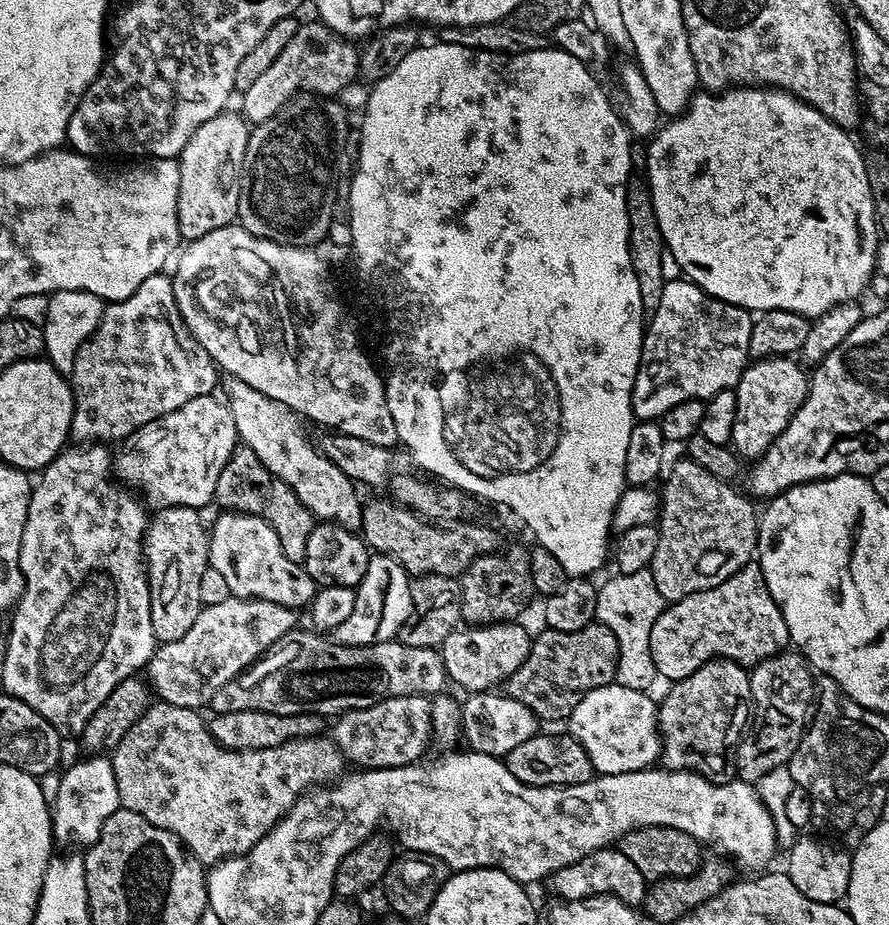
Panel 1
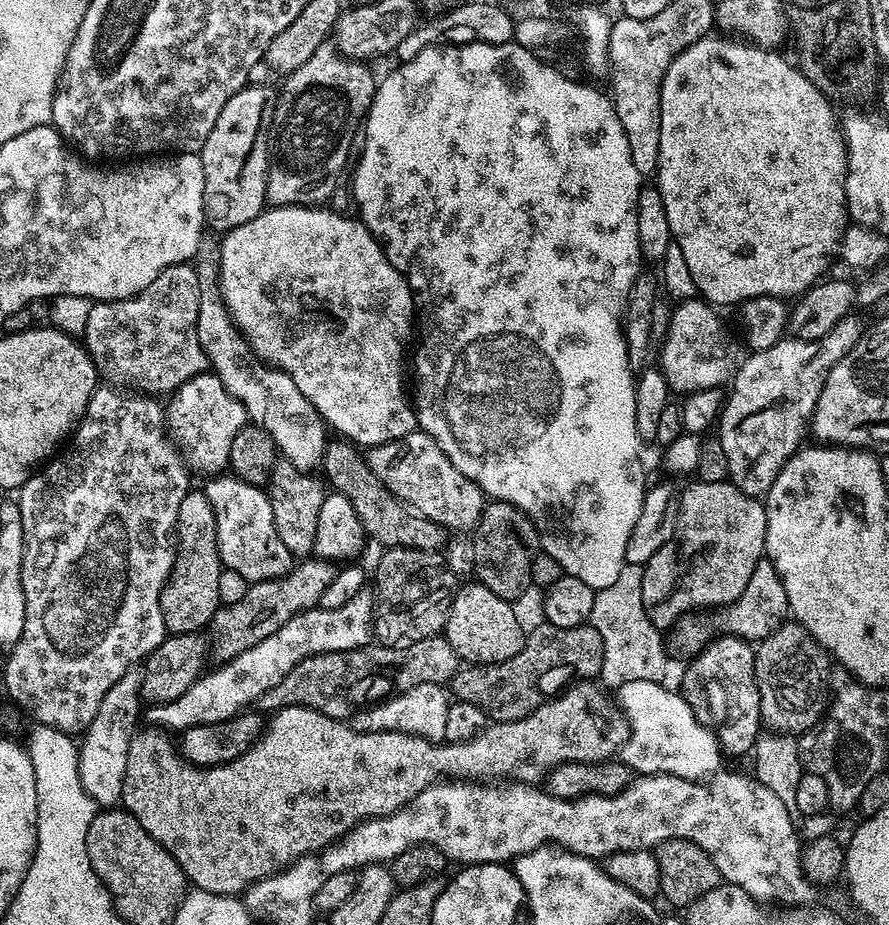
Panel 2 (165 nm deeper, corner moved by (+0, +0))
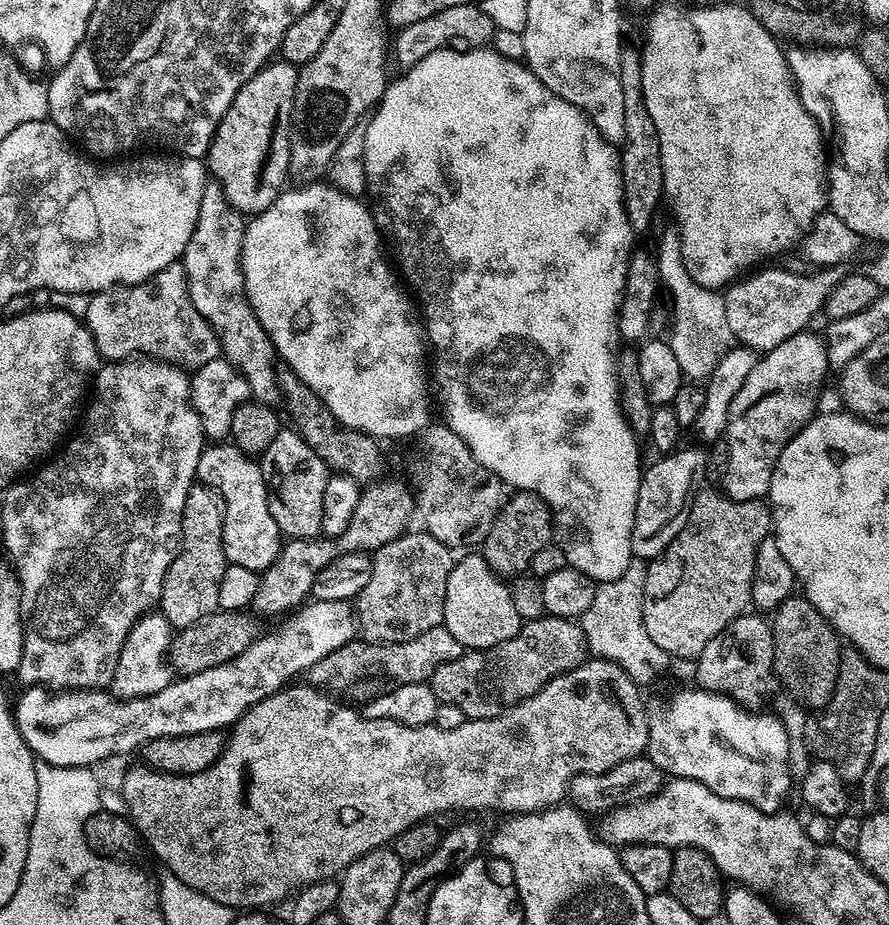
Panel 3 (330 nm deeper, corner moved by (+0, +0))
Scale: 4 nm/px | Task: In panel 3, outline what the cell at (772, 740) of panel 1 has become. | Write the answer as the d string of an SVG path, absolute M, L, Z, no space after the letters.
M803 594L786 597L774 609L771 617L772 633L774 634L774 666L773 672L794 699L800 701L808 710L825 708L834 694L834 686L838 678L838 666L842 651L841 637L837 636L822 614Z

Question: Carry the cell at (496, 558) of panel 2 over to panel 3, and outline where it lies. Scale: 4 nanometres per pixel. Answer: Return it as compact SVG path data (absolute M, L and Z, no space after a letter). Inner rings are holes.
M517 491L503 503L500 513L490 526L482 545L483 563L487 564L501 578L515 578L528 572L530 558L542 550L542 546L553 543L552 511L538 494ZM511 496L514 496L511 498Z

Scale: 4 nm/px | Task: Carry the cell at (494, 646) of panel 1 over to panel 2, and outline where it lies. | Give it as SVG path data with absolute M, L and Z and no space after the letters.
M469 582L465 588L464 585L457 587L456 597L450 606L450 614L442 635L448 639L450 646L454 646L461 661L468 664L501 664L506 662L506 658L514 658L514 654L518 654L524 648L526 628L520 625L520 620L512 608L515 607L509 601L498 598L494 590L486 590L486 586Z

